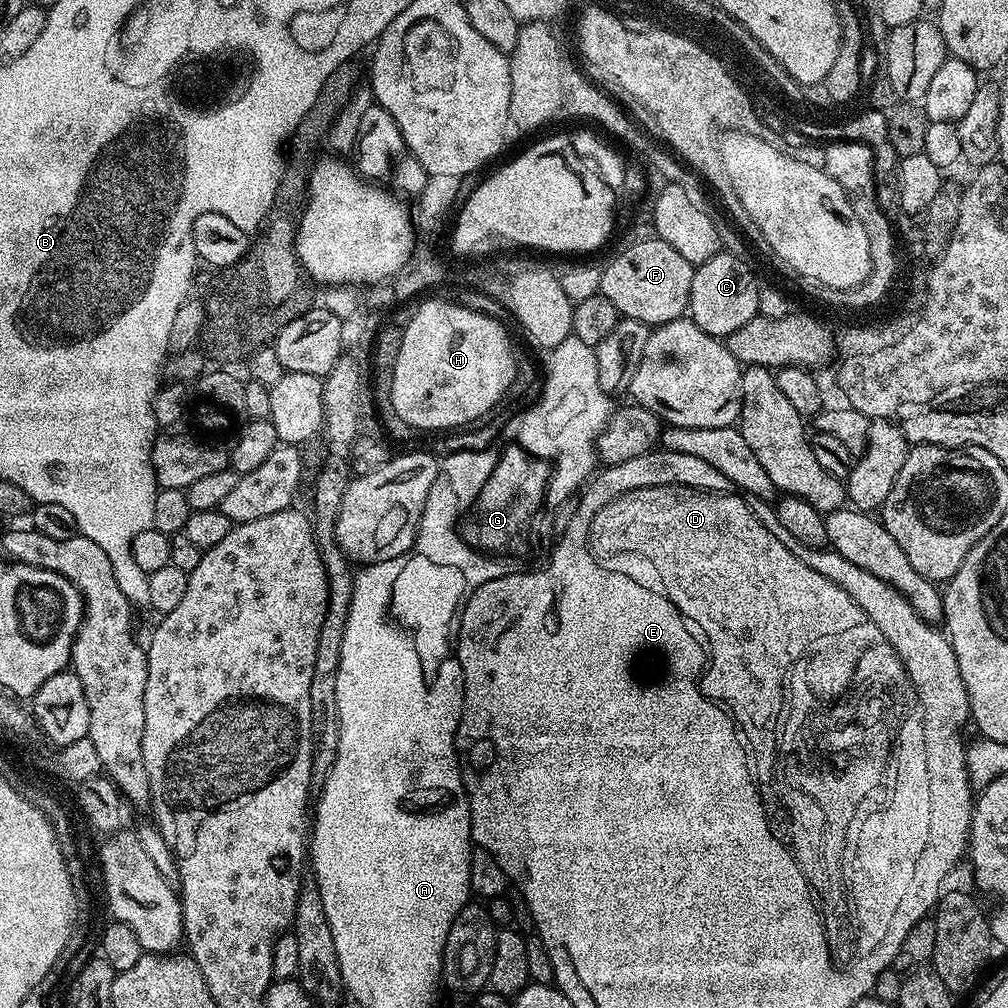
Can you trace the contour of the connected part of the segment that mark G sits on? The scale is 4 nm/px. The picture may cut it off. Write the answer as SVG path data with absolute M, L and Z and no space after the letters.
M512 448L512 452L504 456L504 464L494 466L484 486L484 496L480 496L480 504L472 504L472 520L468 520L468 528L464 528L468 540L472 540L472 544L484 544L484 548L512 548L512 536L520 532L520 524L528 520L528 512L536 508L536 502L545 499L541 484L544 484L544 464L524 460L524 452Z

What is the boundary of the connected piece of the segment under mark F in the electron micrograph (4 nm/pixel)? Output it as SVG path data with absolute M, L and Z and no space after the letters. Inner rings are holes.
M659 238L640 240L629 248L624 248L604 268L604 277L600 276L600 295L605 296L616 307L625 320L637 320L649 326L659 326L671 320L681 319L687 313L690 302L690 282L694 282L694 265L686 262L674 246Z

